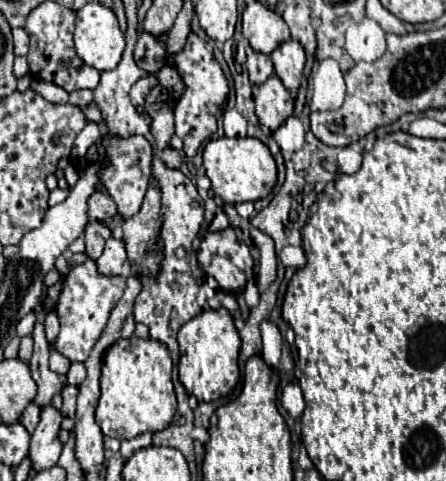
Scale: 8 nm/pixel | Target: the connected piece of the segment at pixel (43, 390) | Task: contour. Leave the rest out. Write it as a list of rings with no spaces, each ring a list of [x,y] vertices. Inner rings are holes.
[[[36,323],[32,337],[34,337],[34,355],[30,361],[30,373],[38,385],[38,393],[34,397],[34,403],[40,409],[44,409],[52,403],[54,395],[58,395],[64,385],[68,385],[68,379],[66,379],[66,375],[60,375],[48,367],[50,351],[48,351],[48,343],[44,337],[44,325]]]

